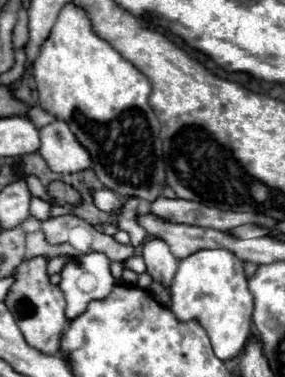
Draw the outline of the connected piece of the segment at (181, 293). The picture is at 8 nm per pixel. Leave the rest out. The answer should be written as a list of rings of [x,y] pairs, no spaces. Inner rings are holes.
[[[225,249],[197,251],[179,261],[171,285],[171,307],[177,321],[197,321],[209,335],[217,359],[229,361],[243,353],[251,331],[253,295],[247,287],[243,263]]]

